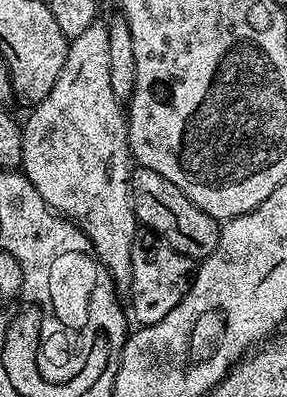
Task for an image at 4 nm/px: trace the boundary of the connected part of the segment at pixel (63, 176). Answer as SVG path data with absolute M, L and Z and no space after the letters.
M98 19L94 23L90 23L90 27L86 27L86 31L82 31L82 35L71 38L68 54L66 55L66 63L62 67L62 71L58 71L58 79L54 79L54 87L50 87L50 95L46 95L44 101L37 103L31 112L32 114L29 115L28 122L23 122L20 134L20 142L22 143L20 165L22 166L24 176L30 179L30 183L34 183L38 195L42 195L42 199L52 208L54 213L67 217L69 221L74 222L87 235L92 244L93 253L107 267L109 275L112 276L117 286L127 286L132 280L130 251L138 232L138 222L136 220L136 212L132 206L132 191L130 188L134 158L132 156L132 149L128 145L128 119L125 106L117 99L114 95L114 90L110 87L110 31L103 20Z

